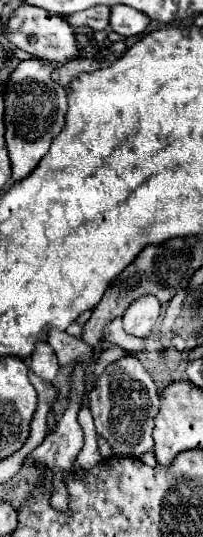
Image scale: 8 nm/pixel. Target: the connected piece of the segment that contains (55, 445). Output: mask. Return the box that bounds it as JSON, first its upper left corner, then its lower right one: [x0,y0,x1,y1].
[25,367,85,511]

